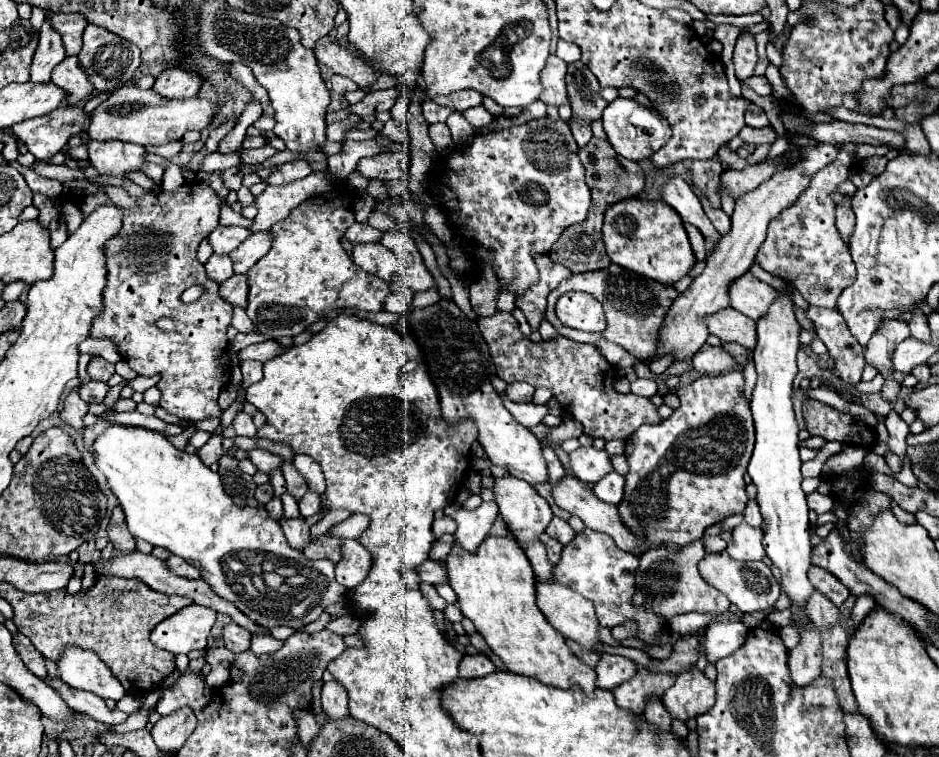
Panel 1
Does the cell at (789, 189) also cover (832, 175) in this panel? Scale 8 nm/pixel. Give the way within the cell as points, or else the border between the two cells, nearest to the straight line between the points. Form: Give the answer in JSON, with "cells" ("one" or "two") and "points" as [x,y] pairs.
{"cells":"two","points":[[765,238],[771,220],[779,216],[783,210],[795,204],[803,190],[806,190],[807,186],[809,186],[811,178],[835,160],[840,151]]}

